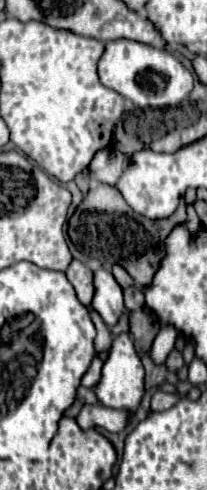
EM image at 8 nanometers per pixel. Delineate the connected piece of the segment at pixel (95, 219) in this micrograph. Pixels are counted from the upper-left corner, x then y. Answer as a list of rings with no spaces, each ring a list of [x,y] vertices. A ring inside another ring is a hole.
[[[100,184],[90,188],[72,218],[68,220],[68,236],[72,244],[88,258],[98,258],[100,262],[120,264],[140,286],[148,286],[158,268],[158,260],[164,254],[162,238],[180,222],[186,220],[184,208],[178,208],[172,218],[150,220],[136,214],[122,194],[114,186]],[[112,248],[112,250],[110,250]]]

